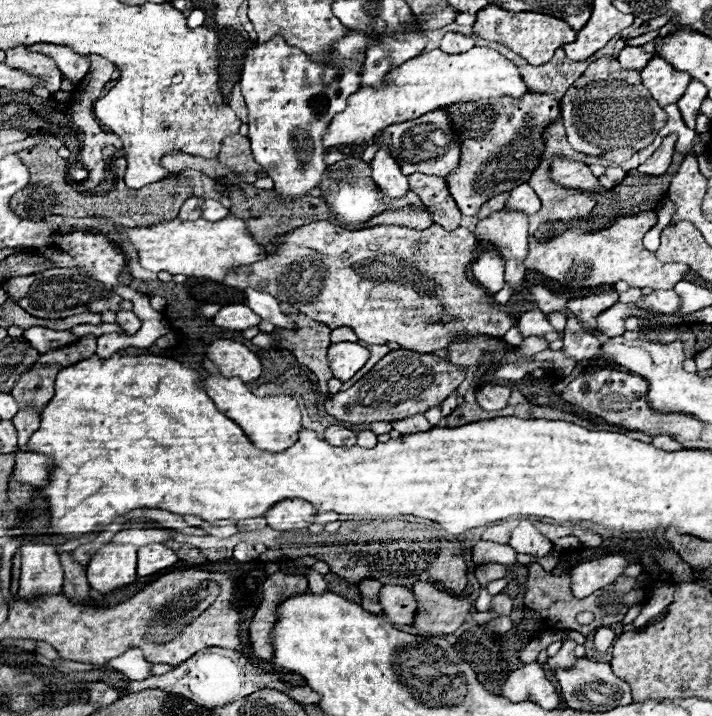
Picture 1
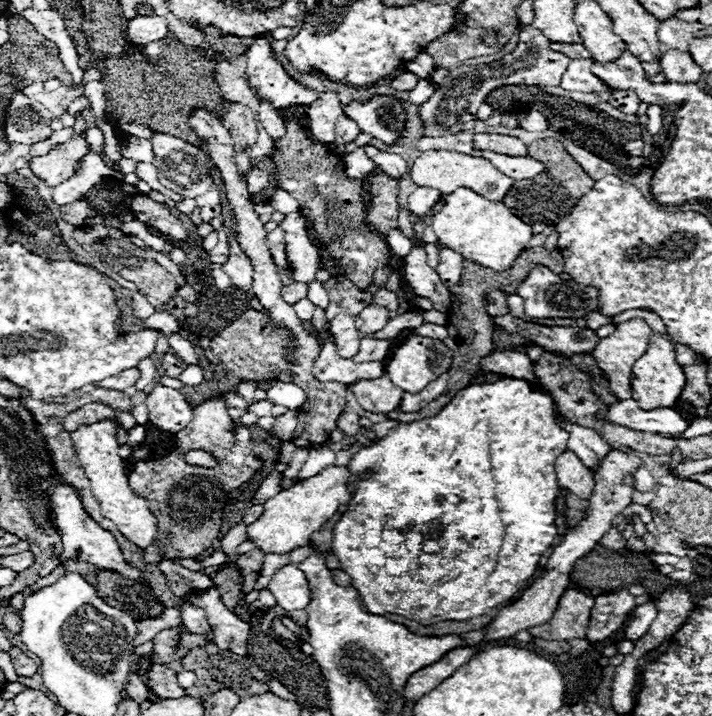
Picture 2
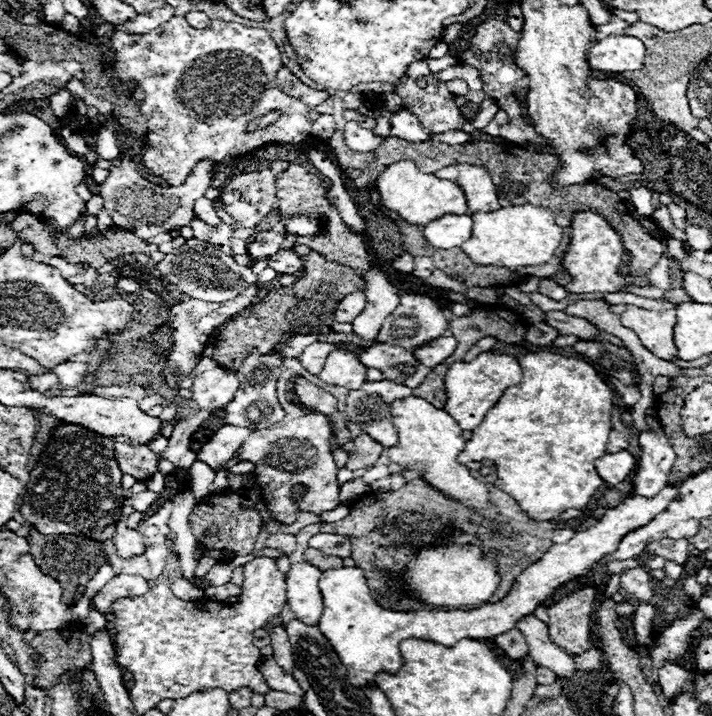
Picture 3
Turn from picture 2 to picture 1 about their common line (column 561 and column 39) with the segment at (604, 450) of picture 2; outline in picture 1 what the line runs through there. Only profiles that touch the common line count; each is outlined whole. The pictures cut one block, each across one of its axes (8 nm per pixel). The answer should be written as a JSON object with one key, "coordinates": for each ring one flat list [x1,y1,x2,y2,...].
{"coordinates":[[24,408,18,412,18,416,12,418,16,432,18,432,18,446,20,450,26,450,26,444,30,440,30,436,38,430,40,426,40,416,34,408]]}

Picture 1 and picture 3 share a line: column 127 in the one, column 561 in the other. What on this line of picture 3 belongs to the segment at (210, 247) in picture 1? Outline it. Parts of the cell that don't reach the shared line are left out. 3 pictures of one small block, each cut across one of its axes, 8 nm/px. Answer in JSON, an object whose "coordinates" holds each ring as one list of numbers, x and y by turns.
{"coordinates":[[532,204,498,208,494,212,474,212,472,220,472,236,460,248,476,266,516,268,544,264,554,256,554,250,560,246,560,240,564,236,554,216,546,208]]}

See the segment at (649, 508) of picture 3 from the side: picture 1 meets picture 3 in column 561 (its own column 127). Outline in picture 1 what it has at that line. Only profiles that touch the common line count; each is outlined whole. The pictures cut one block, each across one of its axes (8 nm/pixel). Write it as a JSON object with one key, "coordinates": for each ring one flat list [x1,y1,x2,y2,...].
{"coordinates":[[106,544,90,560,86,574,90,586,100,594,110,594,136,580,136,546]]}

